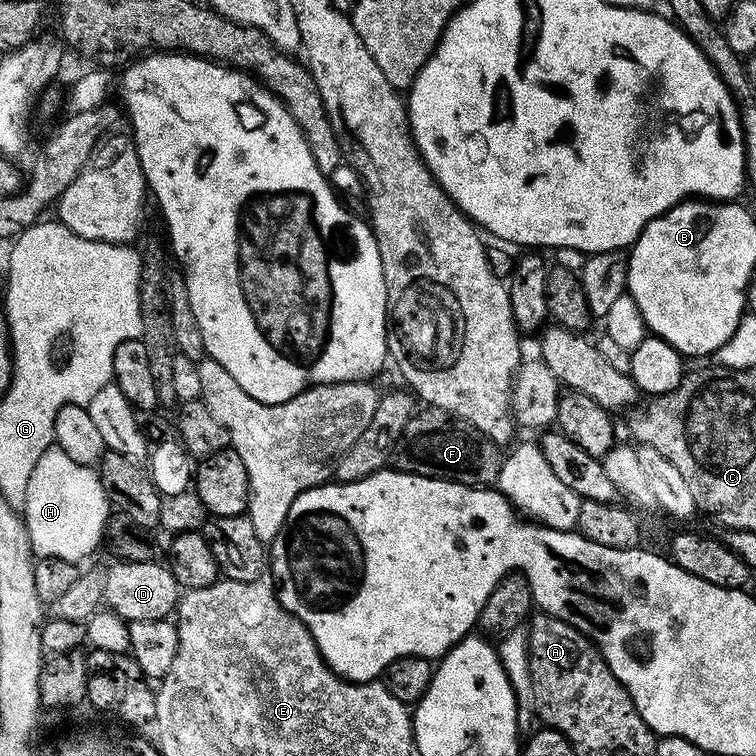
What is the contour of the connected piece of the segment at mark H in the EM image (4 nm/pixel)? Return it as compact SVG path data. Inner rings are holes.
M47 448L34 466L26 487L22 519L28 528L28 540L37 557L49 556L81 562L105 539L110 501L108 491L100 486L100 474L95 467L74 462L66 450Z

